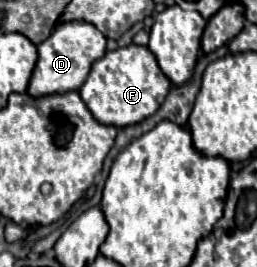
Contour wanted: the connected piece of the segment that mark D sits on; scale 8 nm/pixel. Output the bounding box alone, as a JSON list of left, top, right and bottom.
[27,20,107,98]

